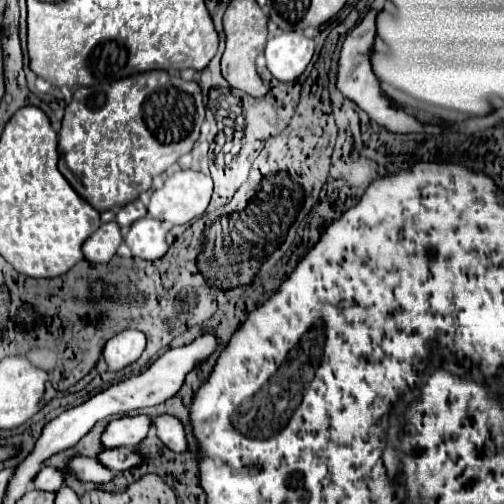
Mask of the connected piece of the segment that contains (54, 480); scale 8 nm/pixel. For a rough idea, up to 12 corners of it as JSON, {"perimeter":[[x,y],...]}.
{"perimeter":[[49,466],[33,478],[33,486],[53,492],[63,484],[63,474]]}

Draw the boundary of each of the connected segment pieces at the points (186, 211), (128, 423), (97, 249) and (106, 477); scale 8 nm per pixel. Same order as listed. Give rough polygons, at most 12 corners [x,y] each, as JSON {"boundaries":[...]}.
{"boundaries":[[[179,170],[157,188],[149,214],[171,224],[199,218],[213,180]],[[149,416],[111,420],[103,448],[137,448],[151,428]],[[107,222],[83,244],[89,262],[113,258],[123,236]],[[71,458],[69,474],[93,484],[113,480],[95,458]]]}

